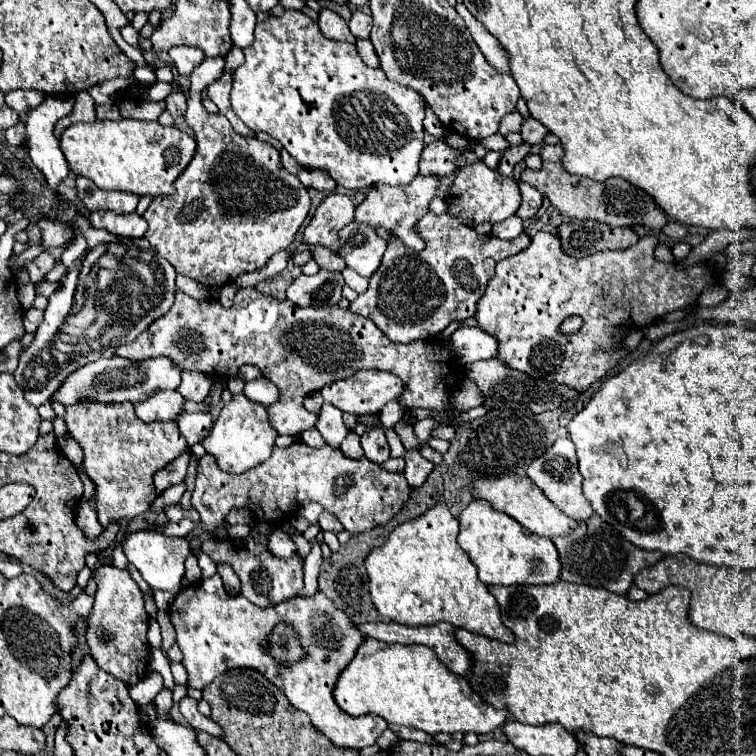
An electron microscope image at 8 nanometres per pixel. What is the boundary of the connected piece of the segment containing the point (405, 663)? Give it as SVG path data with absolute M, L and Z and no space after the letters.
M367 639L355 659L345 667L333 695L341 709L349 715L381 715L387 723L421 729L433 733L477 733L487 735L503 725L509 717L507 709L495 709L485 703L465 677L453 675L439 661L435 651L421 645L395 645L379 639Z

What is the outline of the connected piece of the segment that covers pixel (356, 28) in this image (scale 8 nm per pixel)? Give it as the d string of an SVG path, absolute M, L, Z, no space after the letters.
M355 11L348 25L351 27L351 33L353 33L357 39L369 39L369 33L371 33L371 29L373 29L373 17L371 17L369 13Z

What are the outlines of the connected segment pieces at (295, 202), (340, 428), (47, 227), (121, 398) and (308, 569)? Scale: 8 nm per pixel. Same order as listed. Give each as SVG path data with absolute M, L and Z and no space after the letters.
M213 57L205 59L201 67L191 73L185 121L195 131L197 151L183 175L173 183L175 195L155 197L143 215L149 223L145 239L157 253L165 257L179 275L185 275L207 289L221 289L223 285L233 283L241 273L263 269L275 253L287 249L305 221L311 201L301 181L283 169L279 151L273 145L261 143L255 137L241 137L231 129L227 117L211 115L201 105L201 91L223 75L223 67L223 57Z
M325 403L321 413L319 413L319 421L317 421L317 429L323 435L325 443L331 447L339 447L341 441L349 435L349 427L345 427L343 419L341 419L341 411L337 407L333 407L331 403Z
M41 219L37 223L39 231L41 231L41 239L43 239L43 249L49 247L61 247L65 243L65 239L69 237L69 227L65 227L65 223L61 221L51 221L51 219Z
M123 357L91 361L85 367L77 369L67 377L61 389L53 395L53 401L61 405L79 405L85 401L91 403L143 403L157 391L177 389L181 383L179 371L169 363L169 359L147 359L147 361L129 361Z
M317 539L311 543L311 553L307 555L305 559L305 587L303 591L299 593L301 597L307 597L307 595L313 595L317 591L317 573L319 573L319 567L323 563L323 557L321 557L321 549L317 545Z

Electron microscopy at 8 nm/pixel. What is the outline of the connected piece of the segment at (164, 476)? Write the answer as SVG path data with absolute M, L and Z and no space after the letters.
M189 453L179 455L177 459L173 459L173 463L169 463L169 467L157 471L157 475L155 475L155 491L163 493L167 487L181 483L185 479L187 465L189 465Z

